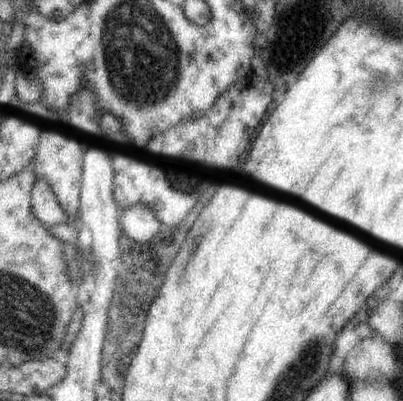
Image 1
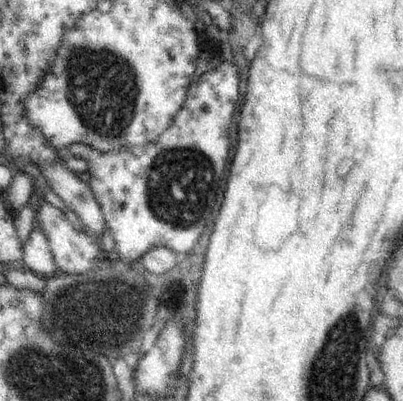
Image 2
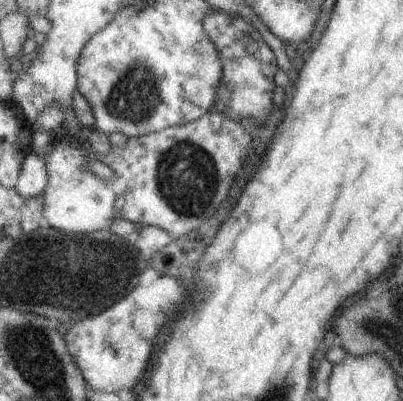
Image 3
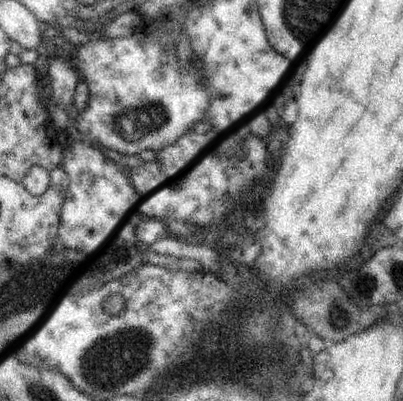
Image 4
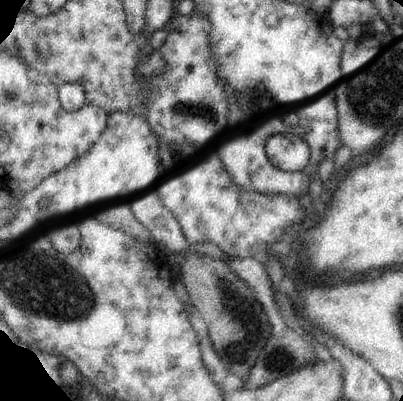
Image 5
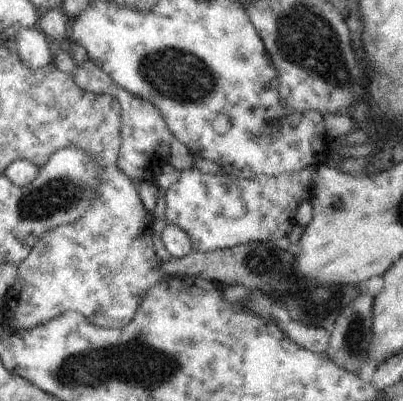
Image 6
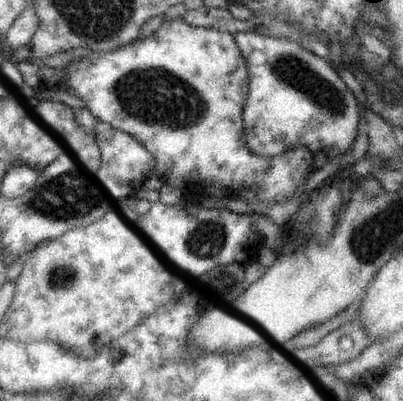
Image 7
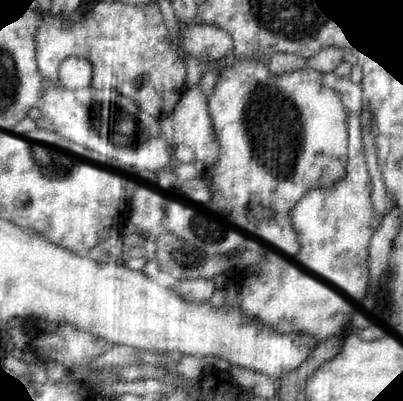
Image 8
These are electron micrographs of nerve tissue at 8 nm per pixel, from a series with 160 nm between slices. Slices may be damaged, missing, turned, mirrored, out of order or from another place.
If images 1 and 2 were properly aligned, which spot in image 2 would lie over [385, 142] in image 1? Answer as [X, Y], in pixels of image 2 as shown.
[359, 84]

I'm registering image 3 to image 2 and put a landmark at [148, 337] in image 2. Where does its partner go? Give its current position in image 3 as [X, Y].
[111, 312]

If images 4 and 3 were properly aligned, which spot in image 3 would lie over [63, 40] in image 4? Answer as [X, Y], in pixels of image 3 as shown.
[56, 34]

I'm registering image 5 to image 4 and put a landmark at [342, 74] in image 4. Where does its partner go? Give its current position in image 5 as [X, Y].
[388, 169]

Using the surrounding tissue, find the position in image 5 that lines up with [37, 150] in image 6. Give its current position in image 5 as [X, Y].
[92, 85]

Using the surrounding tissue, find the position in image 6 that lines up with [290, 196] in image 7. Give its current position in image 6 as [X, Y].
[317, 171]

